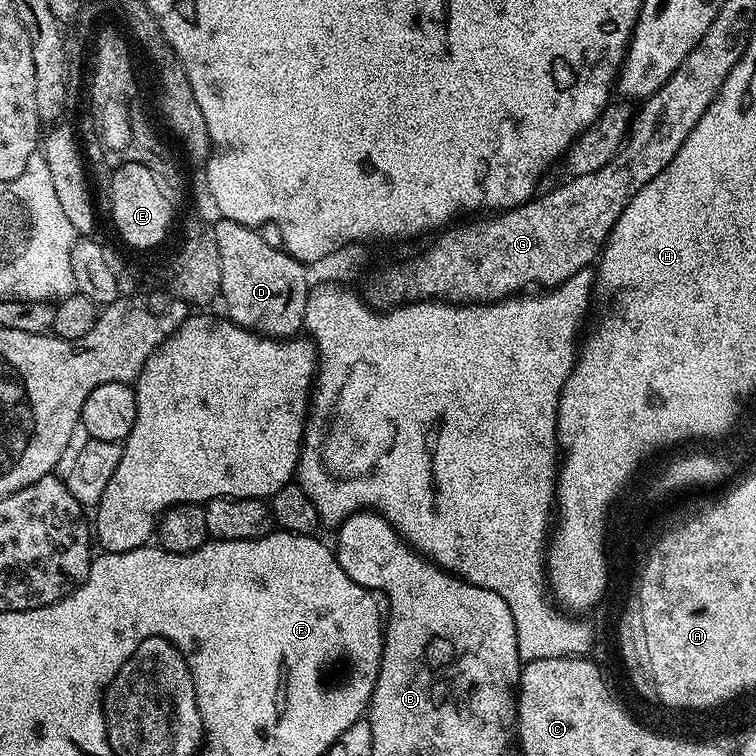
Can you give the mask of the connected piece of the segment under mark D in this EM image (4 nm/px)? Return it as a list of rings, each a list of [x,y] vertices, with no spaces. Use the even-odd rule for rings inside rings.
[[[220,218],[217,221],[212,228],[212,233],[218,242],[218,258],[222,270],[220,296],[225,306],[228,307],[227,319],[233,324],[249,328],[251,332],[258,332],[269,338],[295,337],[303,329],[306,318],[306,298],[310,287],[309,269],[300,261],[295,260],[289,252],[284,251],[283,247],[275,243],[272,245],[263,236],[263,231],[249,228],[248,225],[239,224],[233,220]]]

